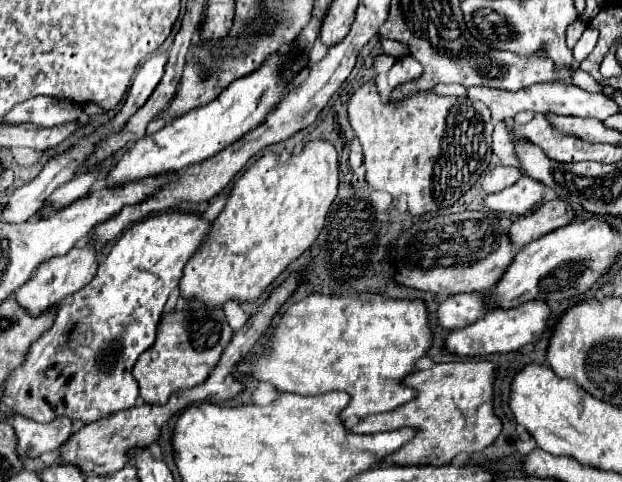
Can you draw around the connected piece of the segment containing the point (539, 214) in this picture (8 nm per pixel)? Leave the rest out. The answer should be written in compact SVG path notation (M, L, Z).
M561 199L547 201L541 207L537 207L535 211L515 219L513 225L509 227L509 235L511 235L513 245L517 249L521 249L529 241L535 241L535 239L567 225L571 219L575 219L575 211L569 201L561 201Z

